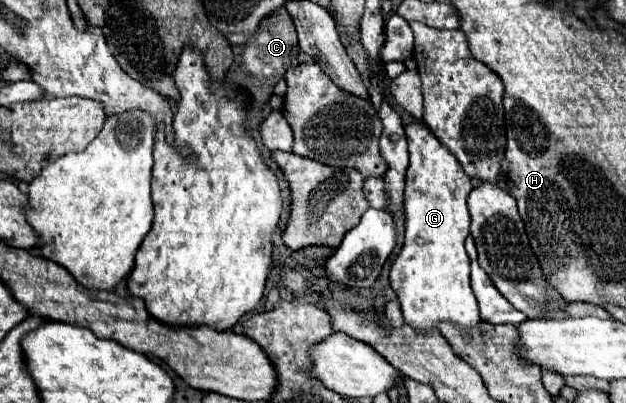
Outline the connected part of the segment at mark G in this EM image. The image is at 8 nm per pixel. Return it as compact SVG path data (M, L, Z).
M412 122L406 126L410 166L406 172L404 188L404 212L406 212L406 234L404 246L396 256L390 270L390 284L402 304L402 314L408 326L416 332L438 330L442 322L456 326L458 330L470 330L478 326L478 302L470 288L470 258L464 250L464 240L470 234L470 212L468 212L468 194L472 192L470 176L462 170L454 154L438 142L438 138L422 124Z

